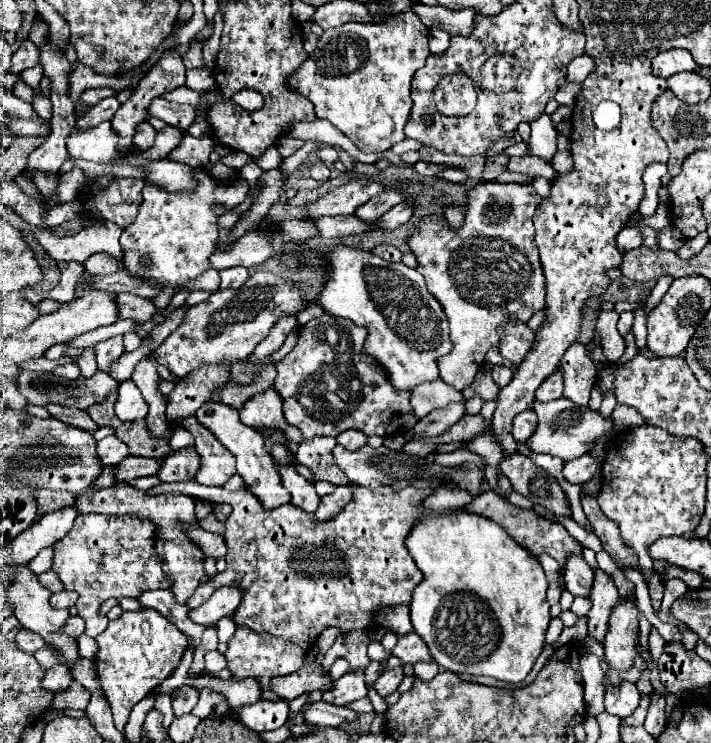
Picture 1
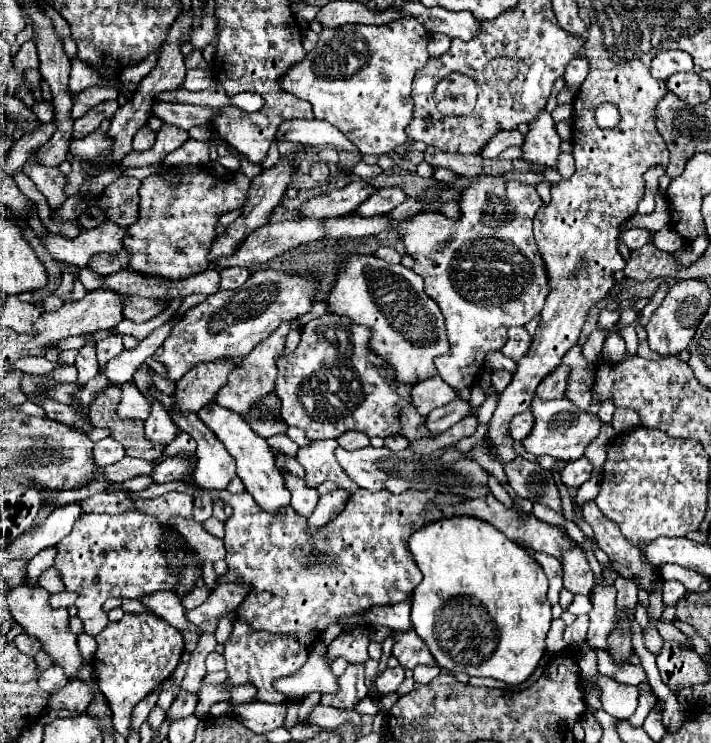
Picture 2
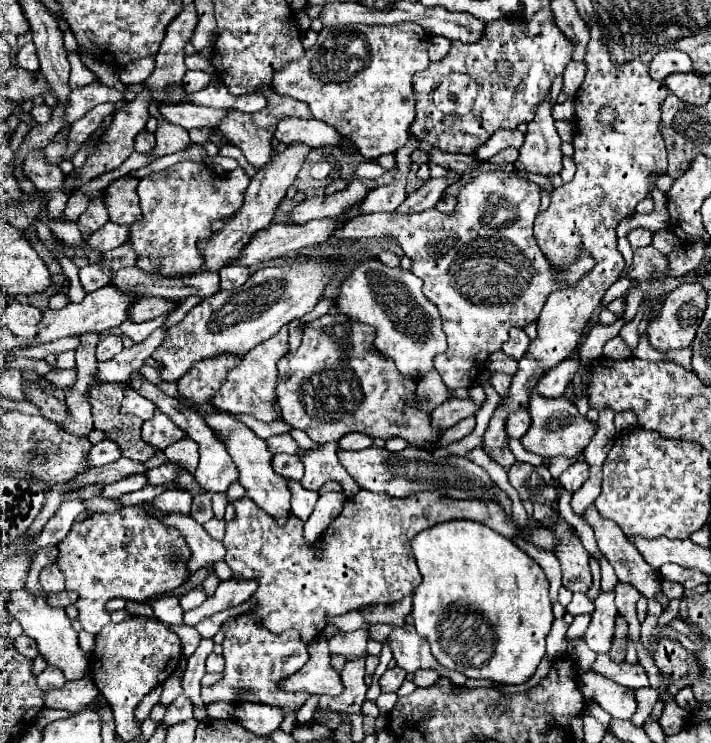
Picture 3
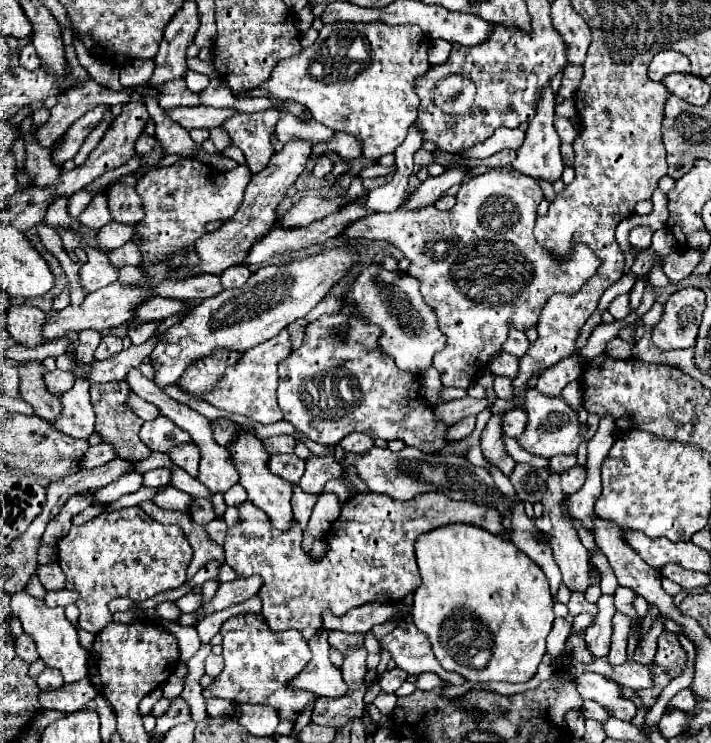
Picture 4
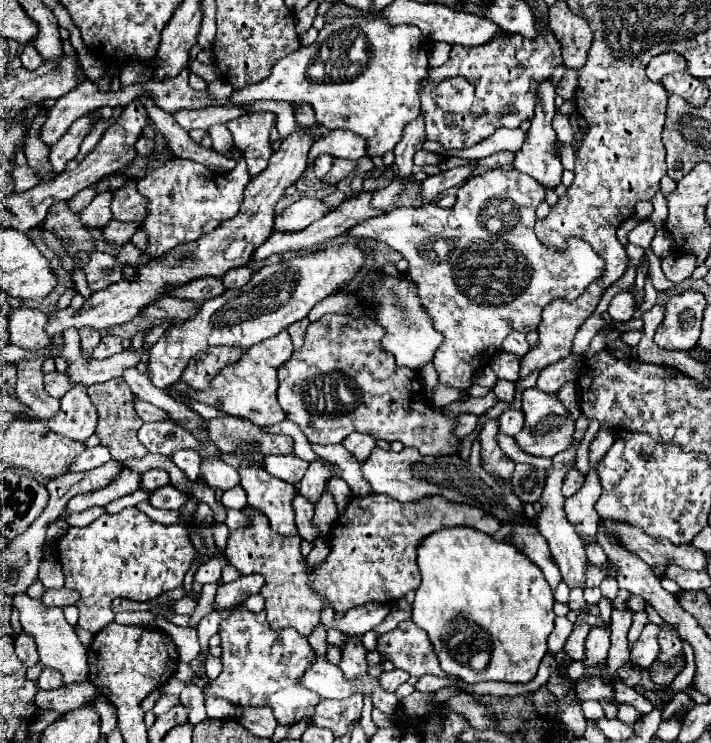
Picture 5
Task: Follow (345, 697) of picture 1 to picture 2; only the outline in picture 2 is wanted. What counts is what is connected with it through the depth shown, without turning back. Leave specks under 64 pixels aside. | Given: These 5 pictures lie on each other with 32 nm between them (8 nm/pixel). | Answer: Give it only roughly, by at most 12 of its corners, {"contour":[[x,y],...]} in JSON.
{"contour":[[348,666],[334,694],[322,704],[354,708],[368,696],[364,666]]}

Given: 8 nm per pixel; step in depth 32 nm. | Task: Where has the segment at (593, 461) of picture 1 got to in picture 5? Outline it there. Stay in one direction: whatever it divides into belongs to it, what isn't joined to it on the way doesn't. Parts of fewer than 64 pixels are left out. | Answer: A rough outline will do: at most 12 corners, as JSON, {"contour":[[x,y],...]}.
{"contour":[[572,468],[564,478],[562,494],[568,498],[584,484],[584,474]]}

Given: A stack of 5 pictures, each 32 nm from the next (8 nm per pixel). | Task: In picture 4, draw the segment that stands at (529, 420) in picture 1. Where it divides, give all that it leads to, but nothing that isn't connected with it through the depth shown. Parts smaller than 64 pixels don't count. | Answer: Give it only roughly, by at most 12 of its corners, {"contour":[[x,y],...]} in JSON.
{"contour":[[524,410],[504,414],[504,434],[518,438],[528,424]]}

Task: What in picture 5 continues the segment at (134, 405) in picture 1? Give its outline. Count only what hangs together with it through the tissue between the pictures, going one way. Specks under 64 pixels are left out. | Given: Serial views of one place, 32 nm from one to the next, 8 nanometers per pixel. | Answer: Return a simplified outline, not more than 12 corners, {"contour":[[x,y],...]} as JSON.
{"contour":[[134,398],[136,414],[144,422],[168,420],[166,412]]}

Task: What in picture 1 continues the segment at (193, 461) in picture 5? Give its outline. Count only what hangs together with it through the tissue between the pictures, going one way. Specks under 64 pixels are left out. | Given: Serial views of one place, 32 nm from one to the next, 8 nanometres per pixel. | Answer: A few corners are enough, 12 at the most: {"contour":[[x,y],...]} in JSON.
{"contour":[[176,424],[170,436],[170,450],[194,446],[192,434]]}

